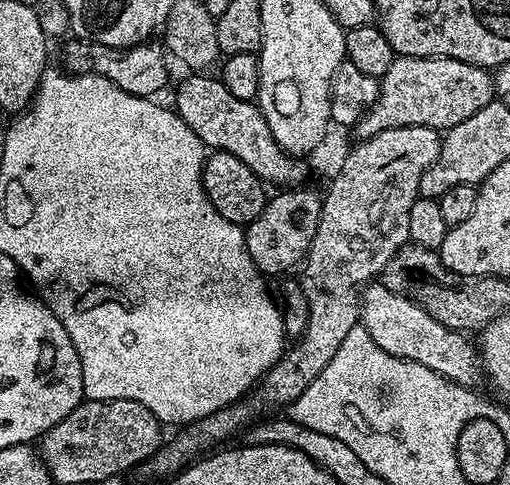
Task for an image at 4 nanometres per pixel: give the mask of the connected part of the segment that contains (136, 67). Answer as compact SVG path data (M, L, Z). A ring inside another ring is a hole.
M73 38L70 41L65 48L66 65L64 64L70 73L102 76L115 82L115 86L127 90L127 94L150 98L156 97L156 92L169 80L169 68L165 65L167 56L160 43L157 45L154 42L142 42L131 48L112 48L95 44L91 40Z

